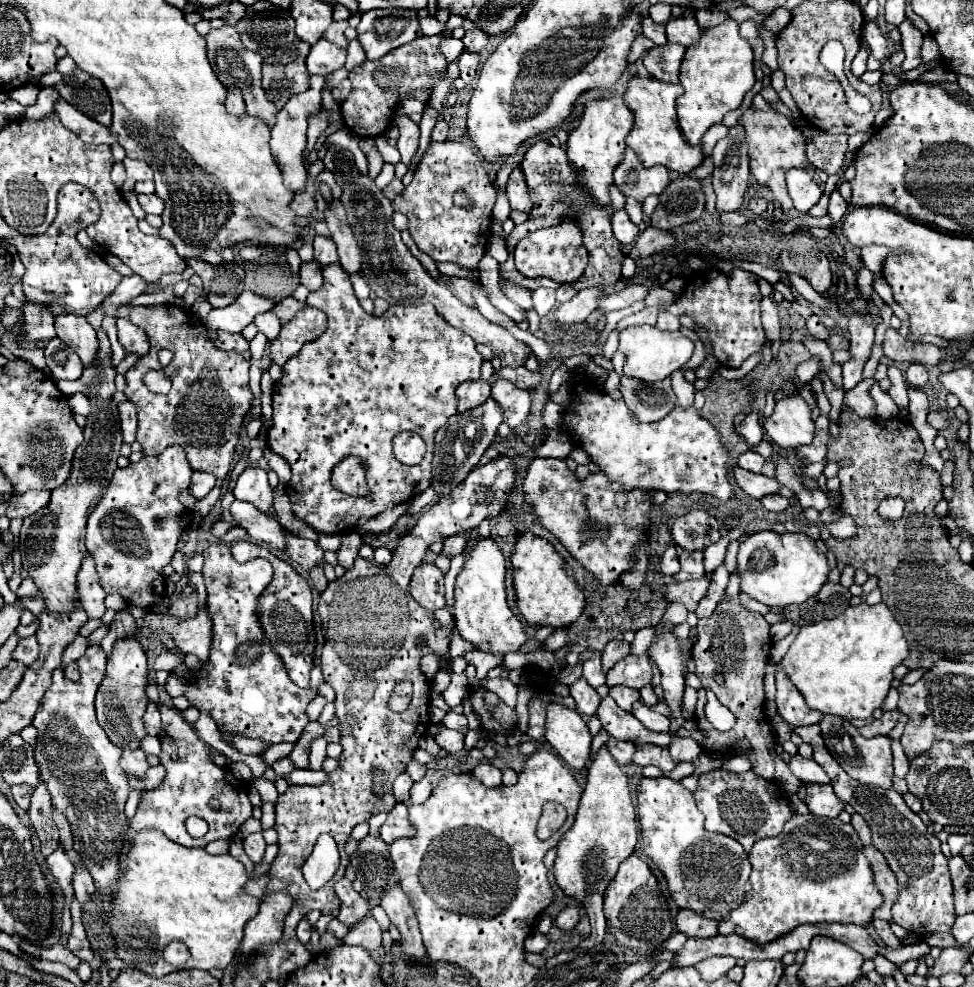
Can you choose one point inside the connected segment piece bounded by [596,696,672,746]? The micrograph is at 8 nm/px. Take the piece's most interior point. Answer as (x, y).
(622, 725)

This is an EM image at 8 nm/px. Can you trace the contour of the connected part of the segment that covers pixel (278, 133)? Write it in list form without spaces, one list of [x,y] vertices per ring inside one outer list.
[[[316,80],[310,84],[310,88],[304,94],[294,96],[288,104],[284,104],[282,110],[276,112],[276,124],[272,126],[272,136],[270,136],[270,148],[272,148],[272,156],[278,160],[278,166],[284,172],[286,178],[286,186],[294,192],[304,188],[306,182],[306,168],[304,168],[304,158],[302,152],[306,148],[306,128],[308,128],[308,118],[312,114],[318,114],[322,110],[322,100],[320,100],[320,92],[322,92],[322,80]]]

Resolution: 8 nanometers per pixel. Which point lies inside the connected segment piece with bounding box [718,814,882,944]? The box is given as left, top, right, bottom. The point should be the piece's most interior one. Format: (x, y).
(790, 886)

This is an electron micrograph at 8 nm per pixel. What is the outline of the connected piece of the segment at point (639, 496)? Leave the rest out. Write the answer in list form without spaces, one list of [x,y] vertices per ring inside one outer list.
[[[534,458],[524,478],[524,492],[542,526],[548,528],[586,570],[594,572],[602,584],[616,582],[620,574],[630,568],[634,560],[632,546],[644,538],[644,530],[650,524],[652,502],[648,492],[638,488],[626,492],[600,470],[578,478],[566,460],[558,458]]]

